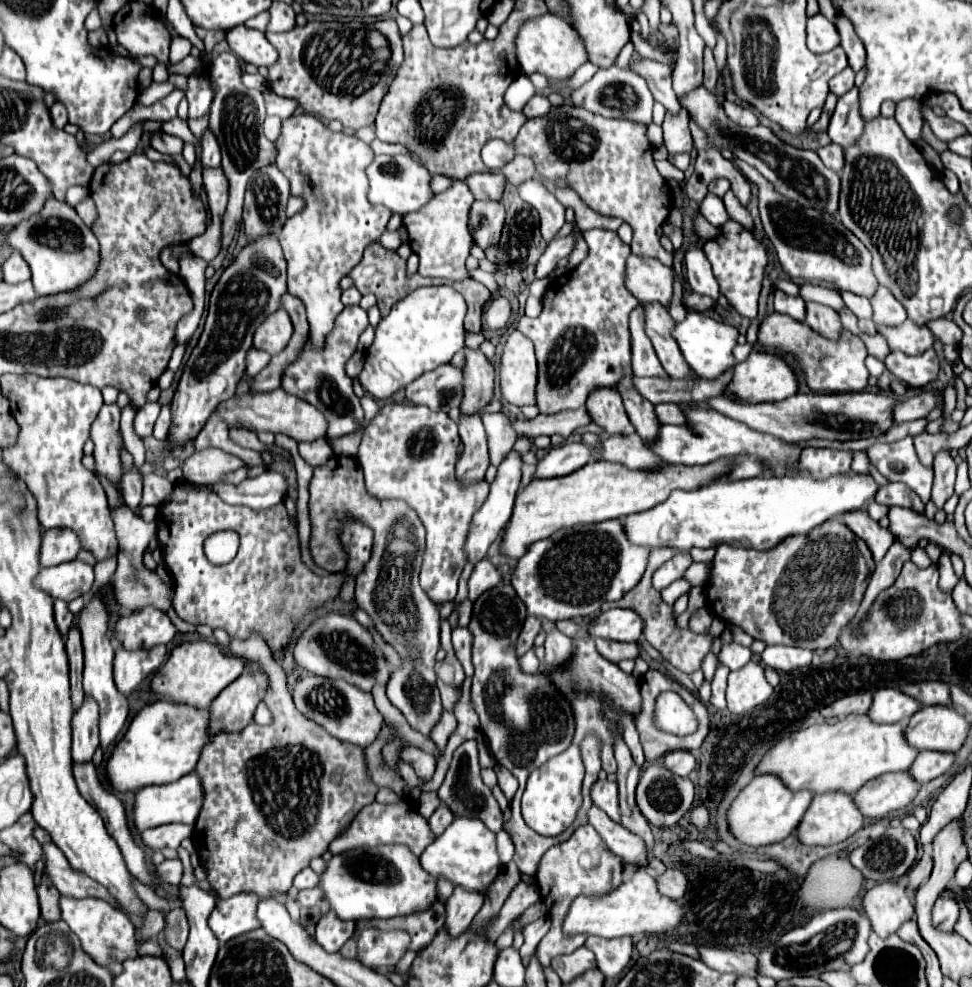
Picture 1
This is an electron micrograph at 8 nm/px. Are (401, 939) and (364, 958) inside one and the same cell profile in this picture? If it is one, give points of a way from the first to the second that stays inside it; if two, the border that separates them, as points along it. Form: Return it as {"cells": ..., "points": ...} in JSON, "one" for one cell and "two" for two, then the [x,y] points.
{"cells":"one","points":[[369,956]]}

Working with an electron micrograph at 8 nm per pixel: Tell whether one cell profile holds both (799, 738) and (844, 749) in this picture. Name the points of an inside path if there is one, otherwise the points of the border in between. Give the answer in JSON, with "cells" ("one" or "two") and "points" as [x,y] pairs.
{"cells":"one","points":[[823,743]]}

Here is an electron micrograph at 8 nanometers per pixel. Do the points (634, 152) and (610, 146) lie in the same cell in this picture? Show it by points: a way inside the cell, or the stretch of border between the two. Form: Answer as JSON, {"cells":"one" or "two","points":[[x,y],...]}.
{"cells":"one","points":[[624,141]]}

